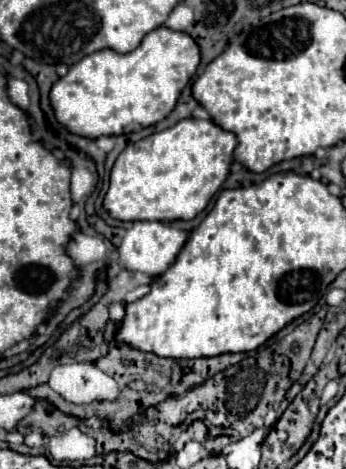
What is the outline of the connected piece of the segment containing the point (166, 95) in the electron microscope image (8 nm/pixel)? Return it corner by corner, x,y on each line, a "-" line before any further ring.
160,26
144,36
140,46
128,54
118,54
114,50
98,50
84,56
80,62
70,66
68,74
58,78
50,90
50,104
56,120
76,136
100,138
100,136
118,136
138,132
146,126
152,126
164,120
176,106
176,100
188,80
194,76
196,66
200,64
198,44
184,32
174,32
166,26

